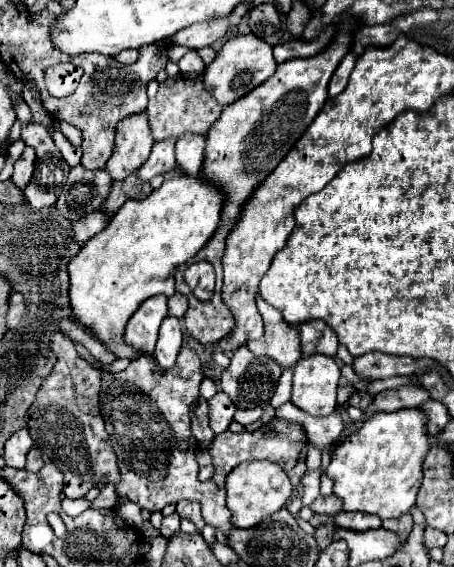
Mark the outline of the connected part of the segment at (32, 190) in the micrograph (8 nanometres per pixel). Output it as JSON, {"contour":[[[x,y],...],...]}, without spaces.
{"contour":[[[22,125],[22,141],[36,151],[36,171],[24,189],[26,203],[34,209],[50,207],[56,203],[56,197],[64,187],[70,165],[56,149],[50,131],[42,125]]]}

